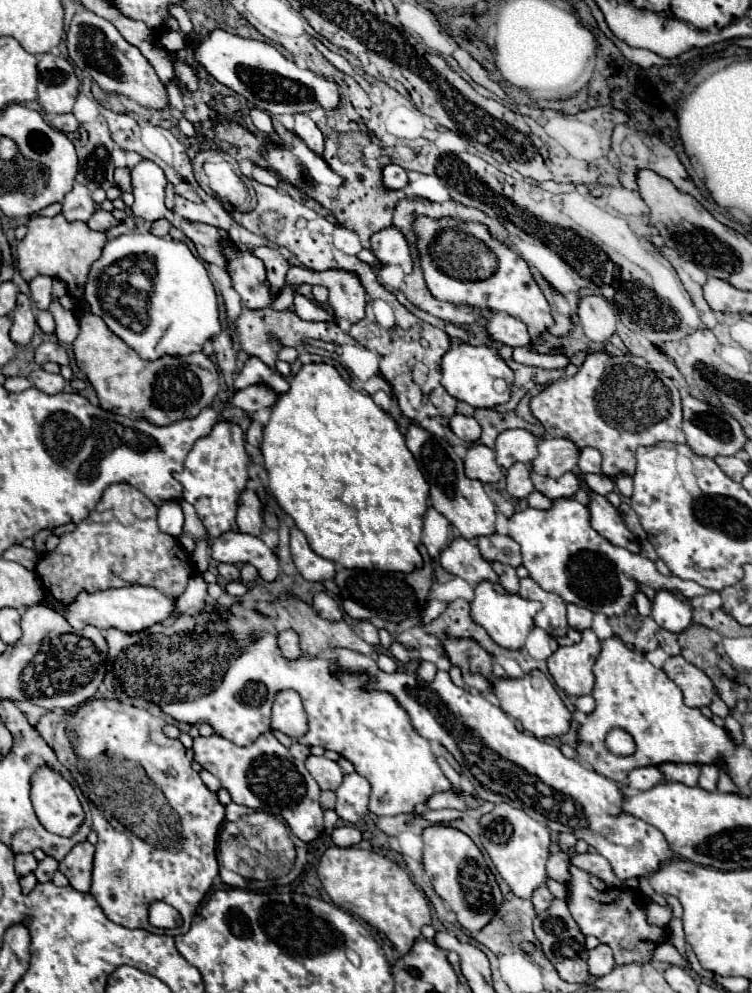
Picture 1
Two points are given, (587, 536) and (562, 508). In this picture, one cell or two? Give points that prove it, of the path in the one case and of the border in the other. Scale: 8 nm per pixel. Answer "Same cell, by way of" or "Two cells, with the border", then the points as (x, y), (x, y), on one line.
Same cell, by way of (560, 524)

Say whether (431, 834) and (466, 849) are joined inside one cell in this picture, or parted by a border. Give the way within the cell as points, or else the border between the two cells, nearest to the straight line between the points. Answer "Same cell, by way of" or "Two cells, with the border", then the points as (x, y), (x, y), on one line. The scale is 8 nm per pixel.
Same cell, by way of (449, 837)

